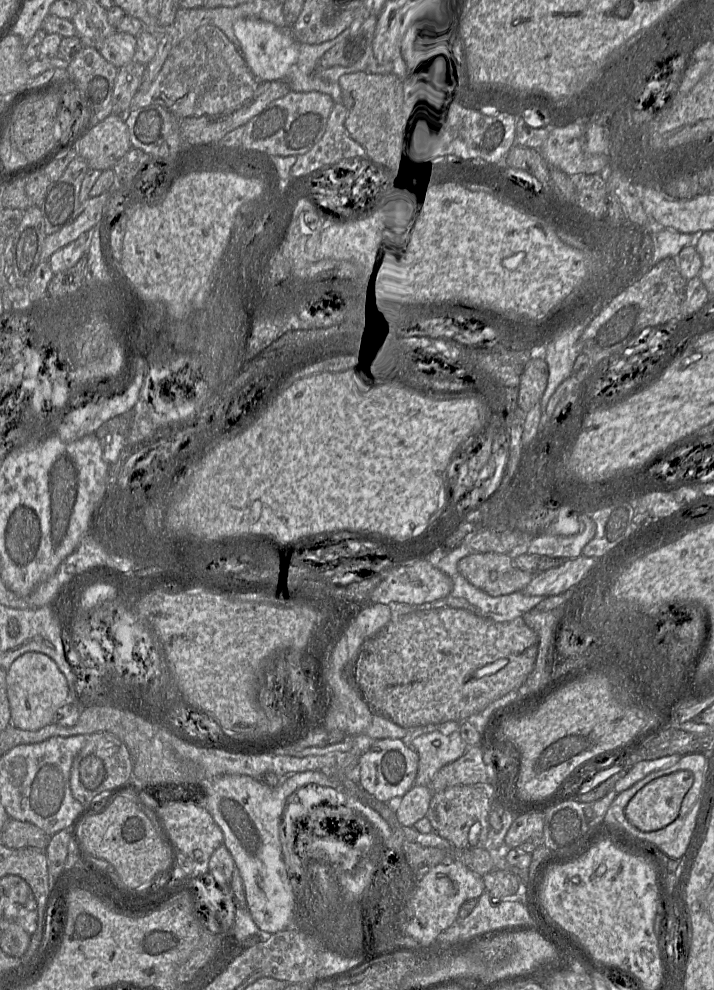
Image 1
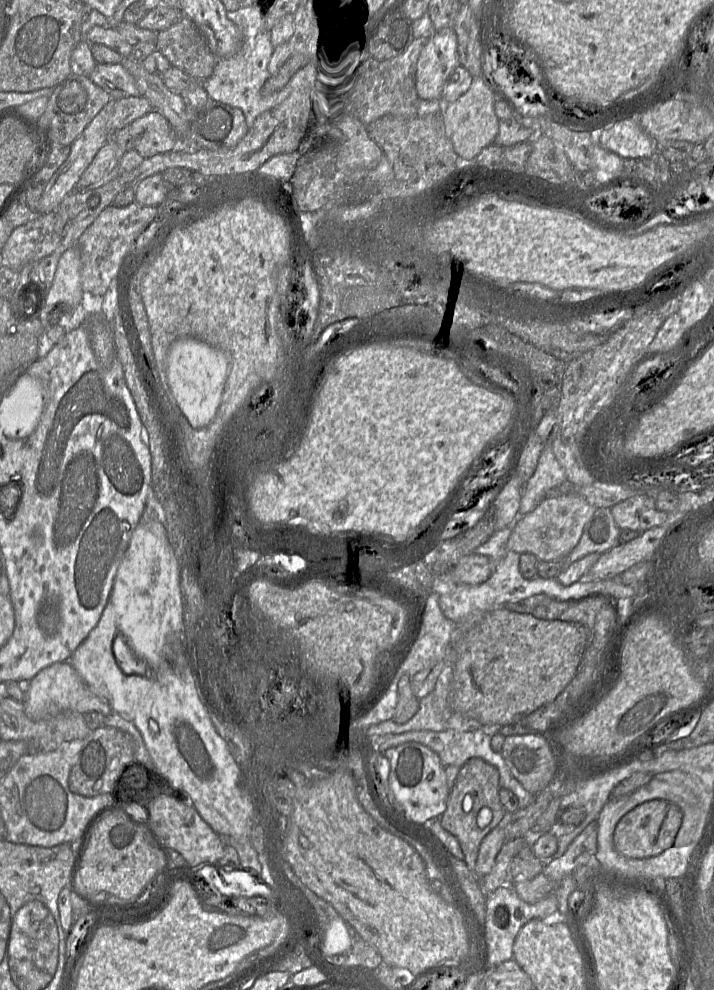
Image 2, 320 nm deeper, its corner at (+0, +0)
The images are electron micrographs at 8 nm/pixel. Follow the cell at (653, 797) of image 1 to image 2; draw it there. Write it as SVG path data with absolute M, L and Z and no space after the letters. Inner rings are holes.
M653 799L643 802L627 812L616 824L613 834L615 849L628 858L656 856L673 846L682 817L681 809L667 800Z

